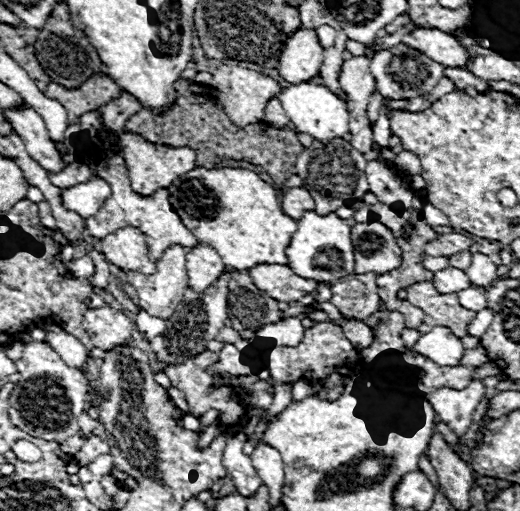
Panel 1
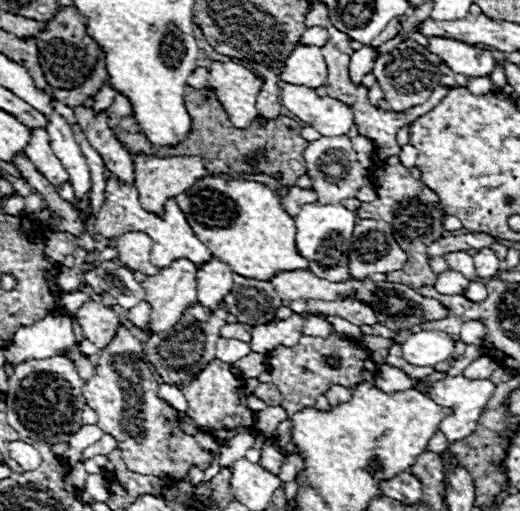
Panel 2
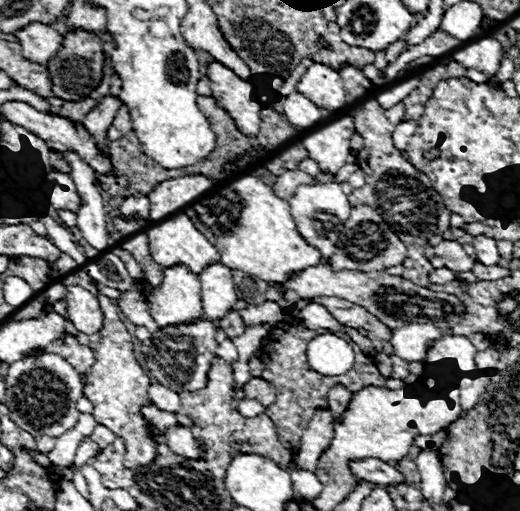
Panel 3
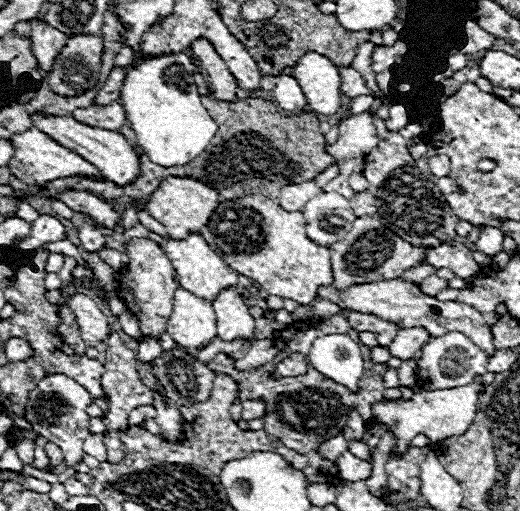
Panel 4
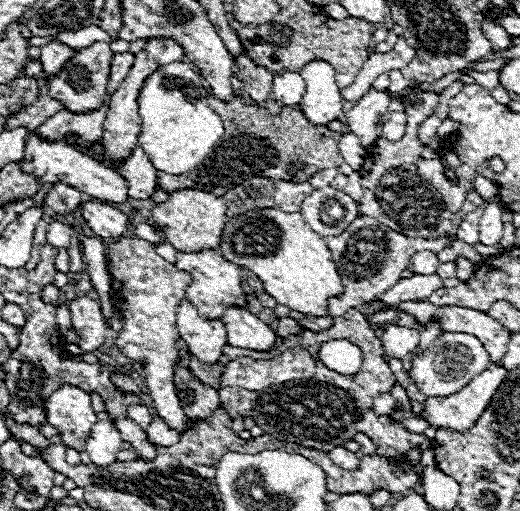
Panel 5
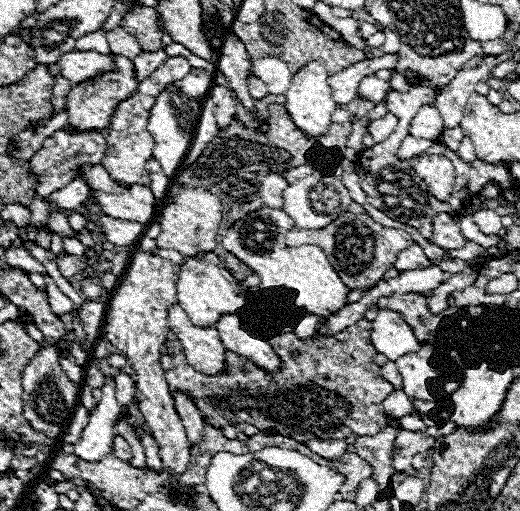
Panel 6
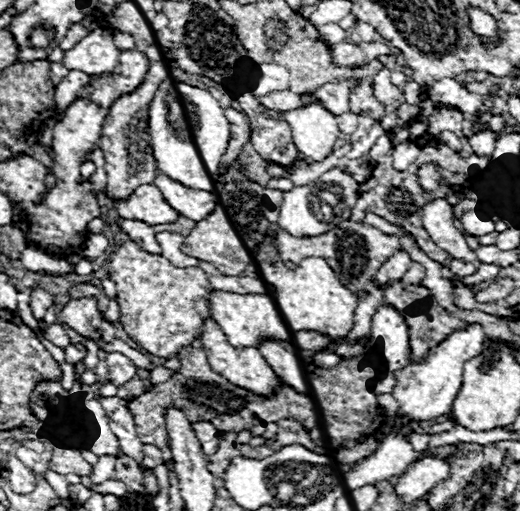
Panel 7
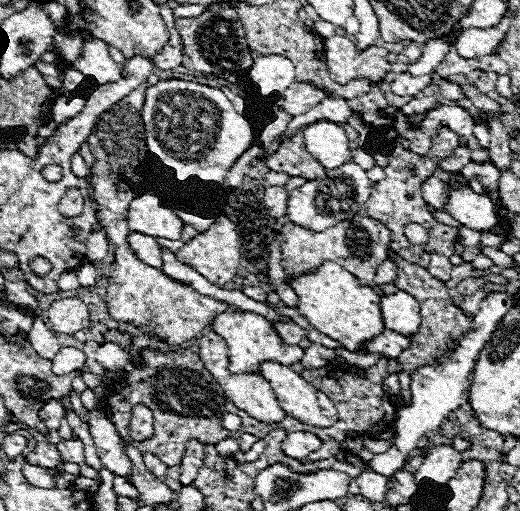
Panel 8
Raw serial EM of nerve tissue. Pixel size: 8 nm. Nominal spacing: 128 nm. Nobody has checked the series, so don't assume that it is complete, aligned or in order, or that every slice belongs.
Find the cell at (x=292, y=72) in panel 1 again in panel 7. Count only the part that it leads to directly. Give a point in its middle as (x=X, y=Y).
(x=314, y=129)

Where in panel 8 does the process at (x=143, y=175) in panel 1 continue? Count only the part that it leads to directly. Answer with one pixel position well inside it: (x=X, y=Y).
(x=215, y=253)

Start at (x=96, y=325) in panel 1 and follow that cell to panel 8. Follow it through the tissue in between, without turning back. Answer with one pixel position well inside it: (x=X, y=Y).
(x=67, y=316)

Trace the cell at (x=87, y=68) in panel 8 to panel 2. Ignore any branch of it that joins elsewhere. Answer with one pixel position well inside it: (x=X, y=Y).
(x=22, y=27)

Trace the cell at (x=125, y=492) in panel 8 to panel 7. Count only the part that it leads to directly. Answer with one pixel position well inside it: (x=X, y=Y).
(x=110, y=487)

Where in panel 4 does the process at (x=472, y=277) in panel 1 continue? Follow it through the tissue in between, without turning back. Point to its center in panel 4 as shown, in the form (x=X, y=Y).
(x=490, y=243)

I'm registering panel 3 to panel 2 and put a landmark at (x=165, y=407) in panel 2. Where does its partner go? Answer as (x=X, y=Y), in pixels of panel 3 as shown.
(x=161, y=401)

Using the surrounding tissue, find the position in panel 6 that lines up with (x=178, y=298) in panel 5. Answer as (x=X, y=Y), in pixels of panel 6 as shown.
(x=161, y=289)

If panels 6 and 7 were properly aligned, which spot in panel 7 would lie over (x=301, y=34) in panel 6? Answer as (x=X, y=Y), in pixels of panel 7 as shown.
(x=302, y=41)

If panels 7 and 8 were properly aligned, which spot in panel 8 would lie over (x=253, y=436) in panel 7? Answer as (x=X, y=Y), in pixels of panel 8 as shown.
(x=241, y=442)

